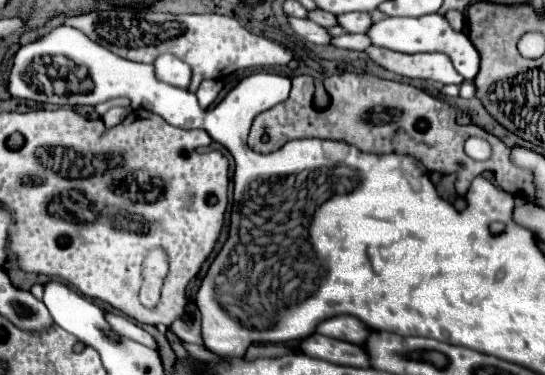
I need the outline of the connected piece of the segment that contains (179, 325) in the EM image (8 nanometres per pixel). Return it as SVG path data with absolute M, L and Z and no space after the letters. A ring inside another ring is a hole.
M194 304L186 308L188 315L183 319L175 320L170 326L171 330L181 342L202 344L200 338L200 314Z

